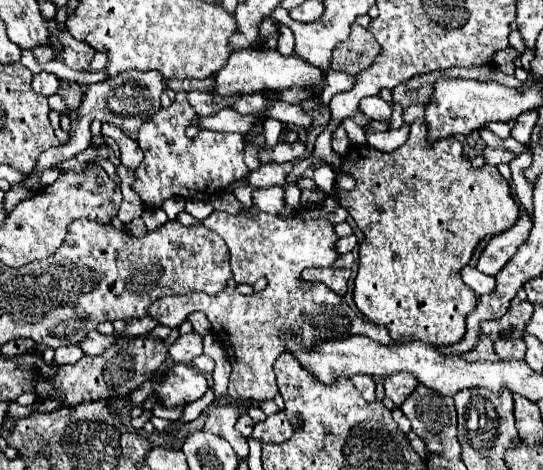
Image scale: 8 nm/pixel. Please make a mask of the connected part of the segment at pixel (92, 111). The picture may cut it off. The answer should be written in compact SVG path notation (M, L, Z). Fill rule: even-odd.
M128 70L118 74L116 78L108 78L104 82L98 84L90 84L86 86L86 96L82 100L82 108L78 108L78 112L74 112L74 116L70 116L70 140L58 148L46 150L38 164L36 170L24 180L24 184L32 184L36 186L40 182L40 172L46 168L52 168L54 164L68 160L72 156L76 156L78 152L84 152L90 146L90 124L92 120L100 120L100 122L108 122L114 124L116 128L124 130L124 132L136 132L146 120L150 120L150 116L154 116L160 110L160 94L164 92L164 78L162 74L150 70L150 72L138 72L138 70Z

